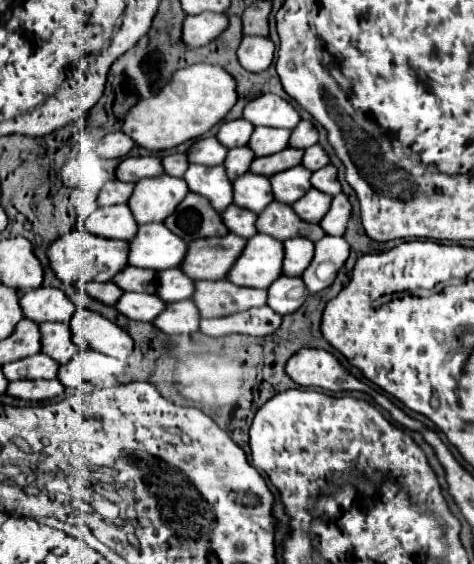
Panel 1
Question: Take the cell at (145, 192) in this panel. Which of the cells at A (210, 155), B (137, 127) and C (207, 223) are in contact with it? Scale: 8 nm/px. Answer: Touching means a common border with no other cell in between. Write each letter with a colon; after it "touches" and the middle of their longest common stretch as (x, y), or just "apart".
A: apart
B: apart
C: touches (176, 207)

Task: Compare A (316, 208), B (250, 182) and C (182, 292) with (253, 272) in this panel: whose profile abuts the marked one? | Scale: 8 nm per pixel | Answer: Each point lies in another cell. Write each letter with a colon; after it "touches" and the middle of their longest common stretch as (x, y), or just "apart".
A: apart
B: apart
C: apart

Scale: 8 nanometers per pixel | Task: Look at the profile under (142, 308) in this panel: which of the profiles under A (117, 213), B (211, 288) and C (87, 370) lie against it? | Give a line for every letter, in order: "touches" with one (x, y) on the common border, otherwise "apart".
A: apart
B: apart
C: apart

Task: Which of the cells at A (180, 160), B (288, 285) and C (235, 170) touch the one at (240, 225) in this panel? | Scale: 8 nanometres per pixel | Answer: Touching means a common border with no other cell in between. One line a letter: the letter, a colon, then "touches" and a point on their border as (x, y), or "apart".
A: apart
B: apart
C: apart

